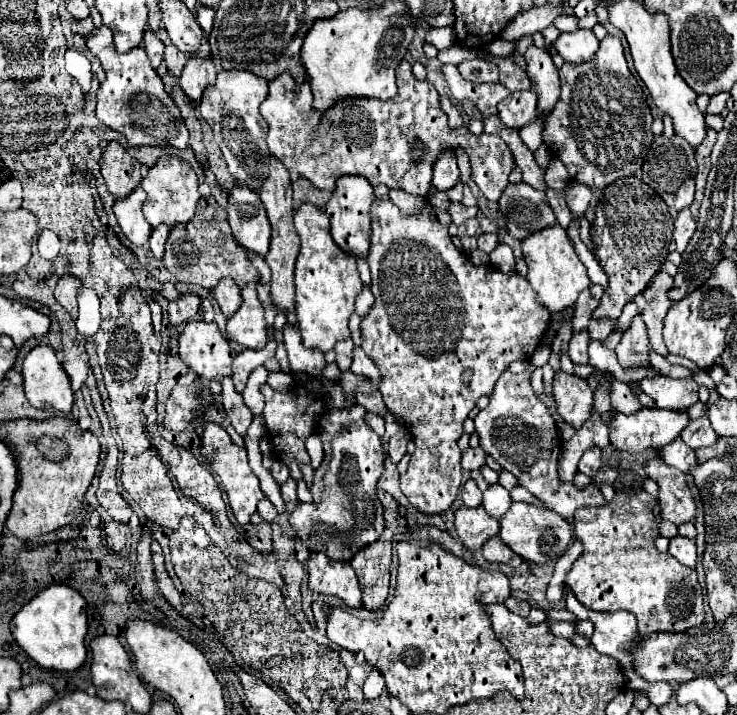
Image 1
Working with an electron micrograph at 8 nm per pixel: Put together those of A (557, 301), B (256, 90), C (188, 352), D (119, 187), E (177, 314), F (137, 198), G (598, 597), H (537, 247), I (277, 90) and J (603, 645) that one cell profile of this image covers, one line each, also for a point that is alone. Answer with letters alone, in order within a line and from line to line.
A H
B
C
D
E
F
G
I
J

